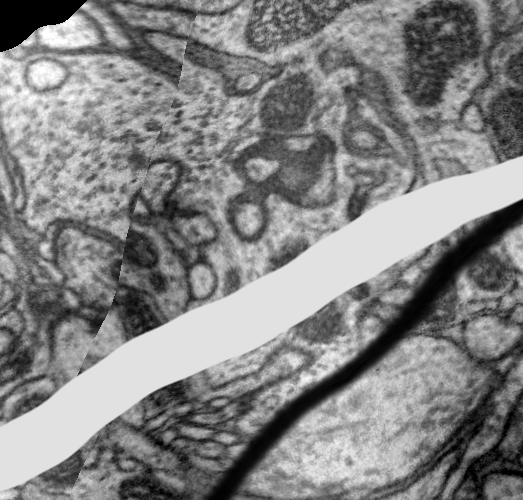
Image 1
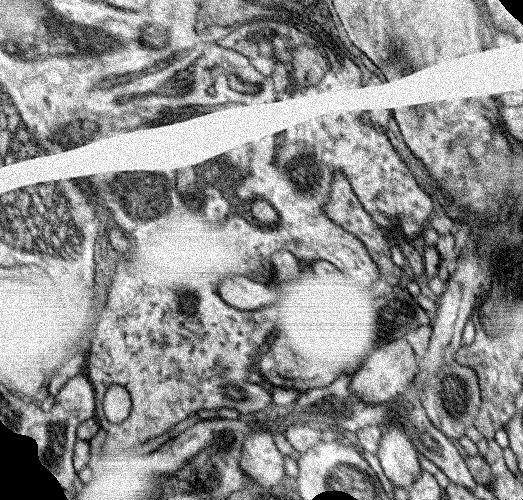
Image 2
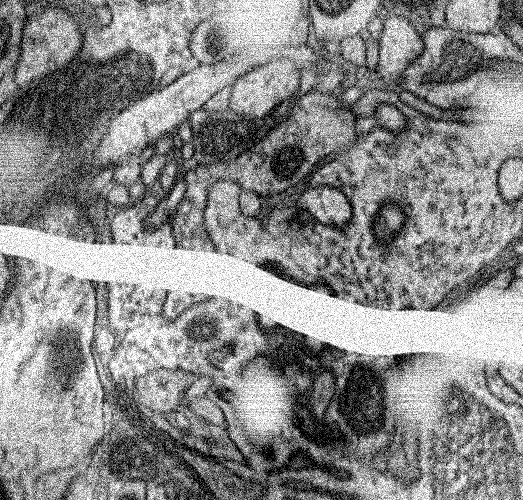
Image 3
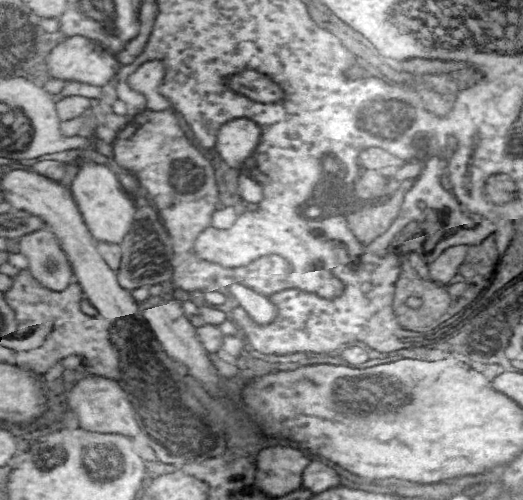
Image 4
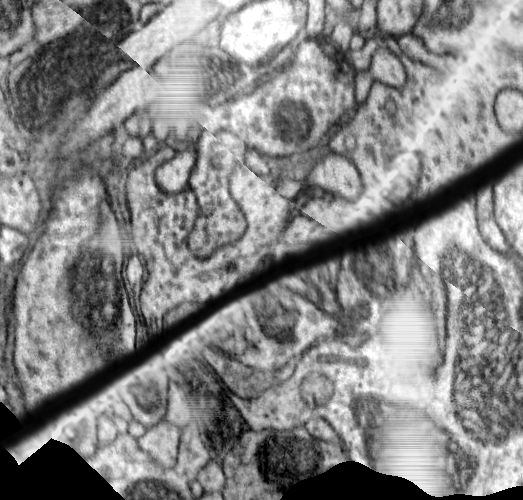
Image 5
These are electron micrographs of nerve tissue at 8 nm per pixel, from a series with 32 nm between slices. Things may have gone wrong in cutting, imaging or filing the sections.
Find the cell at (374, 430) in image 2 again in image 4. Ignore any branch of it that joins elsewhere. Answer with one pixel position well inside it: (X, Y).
(54, 169)

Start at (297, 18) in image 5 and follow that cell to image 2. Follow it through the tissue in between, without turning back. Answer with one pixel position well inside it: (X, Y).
(384, 373)

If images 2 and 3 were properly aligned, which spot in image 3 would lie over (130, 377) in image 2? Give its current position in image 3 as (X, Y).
(489, 194)

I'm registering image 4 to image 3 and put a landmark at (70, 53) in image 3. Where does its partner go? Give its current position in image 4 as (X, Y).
(115, 387)

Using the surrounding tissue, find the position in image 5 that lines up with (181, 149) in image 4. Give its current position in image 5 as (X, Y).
(321, 114)

